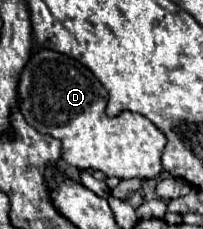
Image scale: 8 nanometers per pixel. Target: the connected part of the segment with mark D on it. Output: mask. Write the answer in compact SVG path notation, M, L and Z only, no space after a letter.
M42 48L40 52L36 52L28 64L24 66L22 74L20 74L20 82L18 82L18 96L20 96L20 110L24 120L34 126L38 132L42 134L50 134L58 140L62 140L62 158L78 168L78 170L100 170L106 176L116 176L120 180L128 180L128 178L140 178L140 180L156 180L162 174L162 152L166 146L166 136L164 132L160 132L160 128L156 128L148 118L128 112L128 114L120 114L116 118L108 118L106 114L106 102L108 102L108 92L104 90L104 86L96 80L96 76L78 60L64 56L60 52L54 50L46 50Z

